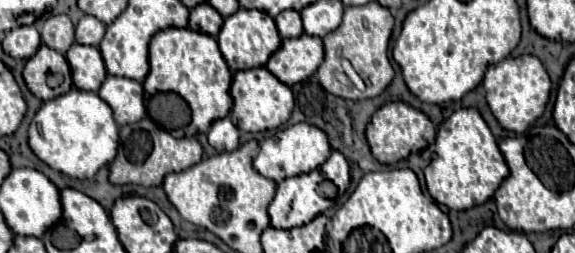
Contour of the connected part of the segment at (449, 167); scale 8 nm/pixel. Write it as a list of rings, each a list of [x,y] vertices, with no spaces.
[[[462,108],[454,112],[440,126],[436,140],[422,152],[422,158],[426,160],[424,178],[430,196],[438,204],[454,210],[470,210],[484,204],[510,174],[496,138],[476,108]]]

